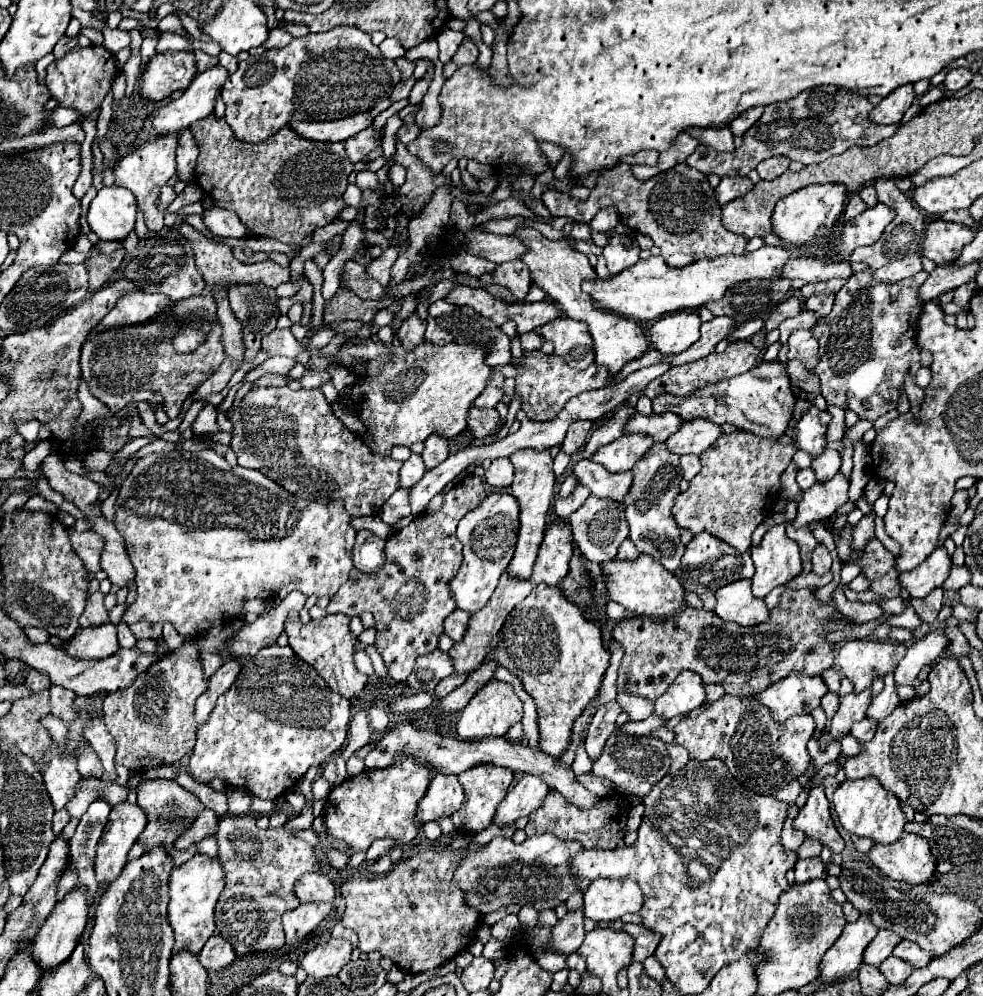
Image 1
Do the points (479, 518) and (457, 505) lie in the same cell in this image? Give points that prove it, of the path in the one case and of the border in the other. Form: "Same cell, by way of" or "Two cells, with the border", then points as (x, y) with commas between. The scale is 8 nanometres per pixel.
Two cells, with the border (453, 593), (450, 583), (459, 573), (459, 568), (464, 558), (461, 541), (456, 535), (458, 523), (485, 500), (489, 490)

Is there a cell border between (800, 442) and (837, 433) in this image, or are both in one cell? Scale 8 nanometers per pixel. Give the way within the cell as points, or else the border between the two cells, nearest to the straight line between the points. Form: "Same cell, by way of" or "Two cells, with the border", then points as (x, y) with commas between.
Two cells, with the border (828, 410), (832, 416), (831, 423), (828, 425), (827, 430), (828, 442)

